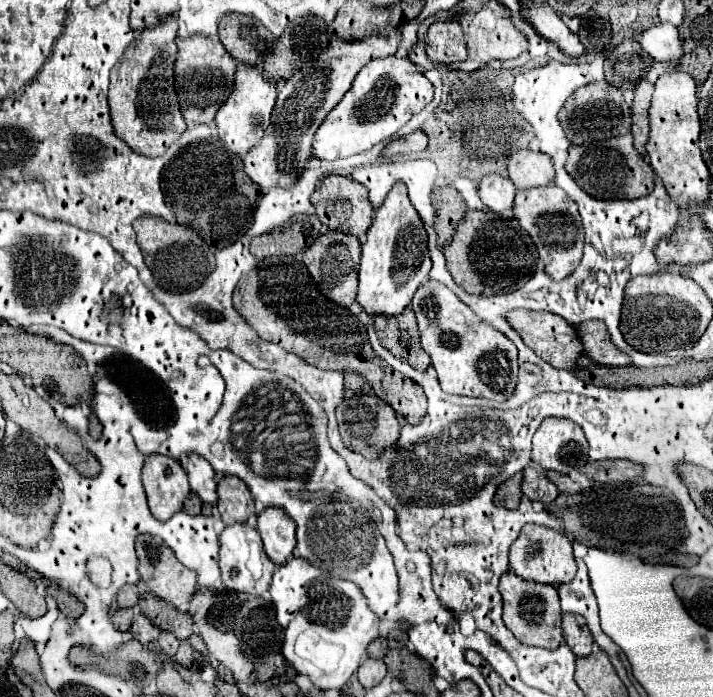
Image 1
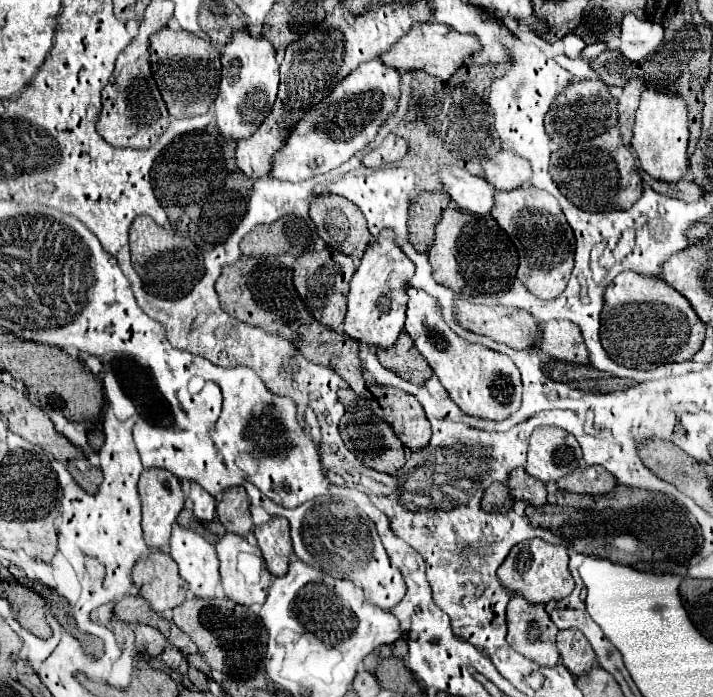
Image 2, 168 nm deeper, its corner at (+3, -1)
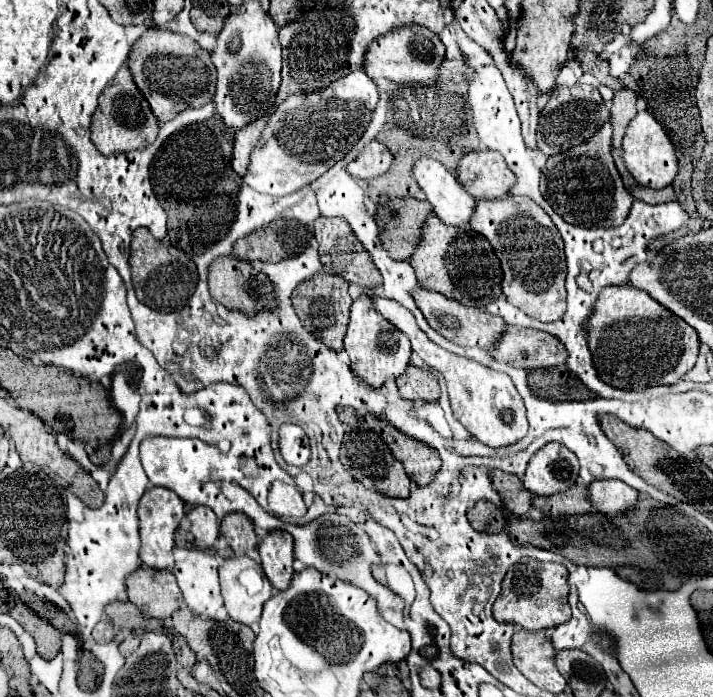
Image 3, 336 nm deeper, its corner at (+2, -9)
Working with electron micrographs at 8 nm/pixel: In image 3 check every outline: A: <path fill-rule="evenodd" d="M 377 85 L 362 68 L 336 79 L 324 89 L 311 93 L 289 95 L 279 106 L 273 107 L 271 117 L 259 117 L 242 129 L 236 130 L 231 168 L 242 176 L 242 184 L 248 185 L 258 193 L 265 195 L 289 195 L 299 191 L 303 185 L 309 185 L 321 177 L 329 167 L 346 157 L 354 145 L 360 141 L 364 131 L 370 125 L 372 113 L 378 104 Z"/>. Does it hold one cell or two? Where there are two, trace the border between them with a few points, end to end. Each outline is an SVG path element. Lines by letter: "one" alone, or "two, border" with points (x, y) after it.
A: two, border (268, 116), (261, 135), (250, 152), (246, 170), (241, 175)

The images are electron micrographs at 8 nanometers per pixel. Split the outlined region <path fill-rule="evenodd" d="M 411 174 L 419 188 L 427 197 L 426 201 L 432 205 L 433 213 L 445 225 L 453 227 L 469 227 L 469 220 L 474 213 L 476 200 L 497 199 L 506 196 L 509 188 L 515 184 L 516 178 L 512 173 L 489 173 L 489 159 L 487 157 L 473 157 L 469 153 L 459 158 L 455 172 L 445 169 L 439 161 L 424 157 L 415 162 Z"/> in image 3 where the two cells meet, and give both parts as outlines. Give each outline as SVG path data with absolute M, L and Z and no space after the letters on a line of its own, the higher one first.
M469 153L459 158L454 174L460 185L476 200L506 196L516 181L513 172L489 173L489 159L473 157Z
M424 157L415 162L411 174L432 205L433 213L445 225L469 227L476 199L460 185L456 174L439 161Z

